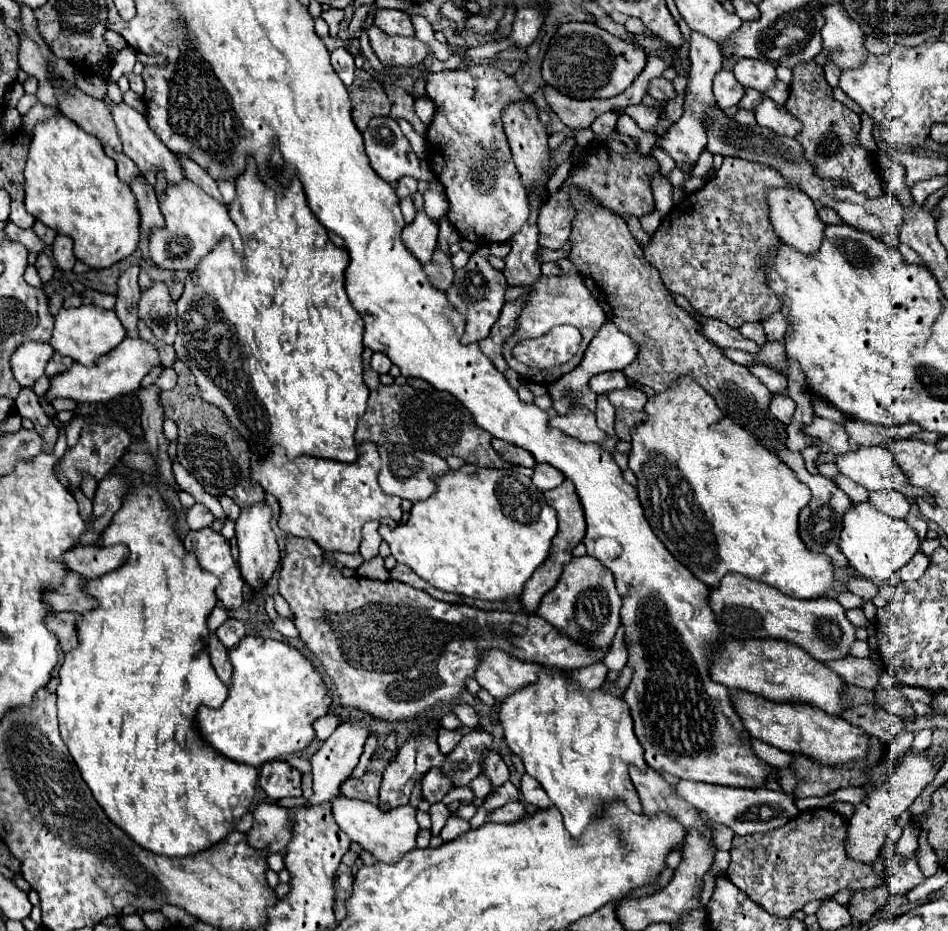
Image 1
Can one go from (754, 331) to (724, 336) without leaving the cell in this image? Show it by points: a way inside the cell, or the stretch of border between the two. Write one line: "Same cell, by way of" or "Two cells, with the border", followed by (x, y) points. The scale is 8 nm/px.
Two cells, with the border (739, 329), (740, 333), (744, 335), (744, 337), (747, 337), (749, 340), (755, 341), (759, 346), (762, 347)

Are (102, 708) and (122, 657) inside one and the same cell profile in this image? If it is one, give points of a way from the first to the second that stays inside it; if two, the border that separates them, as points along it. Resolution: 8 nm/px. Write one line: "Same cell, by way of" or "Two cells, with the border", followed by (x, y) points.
Same cell, by way of (104, 695)

